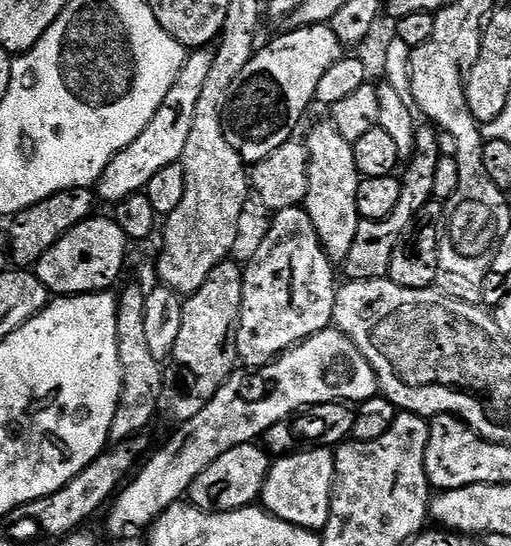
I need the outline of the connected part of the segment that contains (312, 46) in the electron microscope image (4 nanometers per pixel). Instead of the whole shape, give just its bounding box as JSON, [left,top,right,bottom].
[222,24,344,166]

